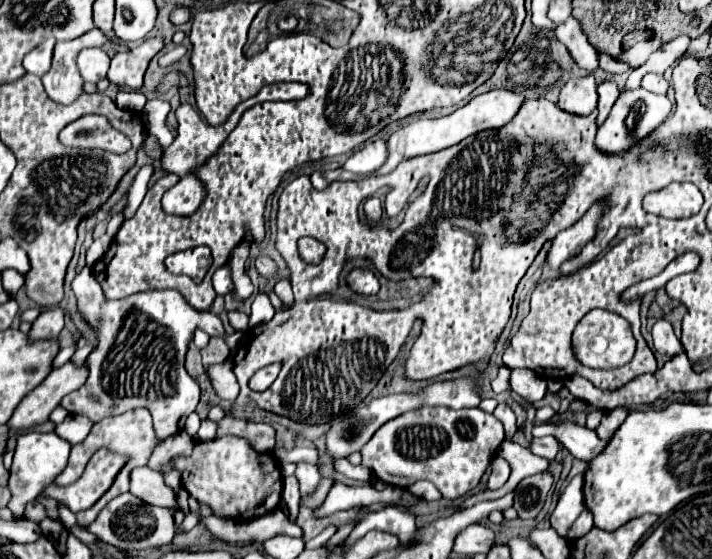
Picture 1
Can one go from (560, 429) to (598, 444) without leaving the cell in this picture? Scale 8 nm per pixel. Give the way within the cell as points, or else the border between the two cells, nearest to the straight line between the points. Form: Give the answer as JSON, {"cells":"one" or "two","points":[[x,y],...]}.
{"cells":"one","points":[[579,438]]}

